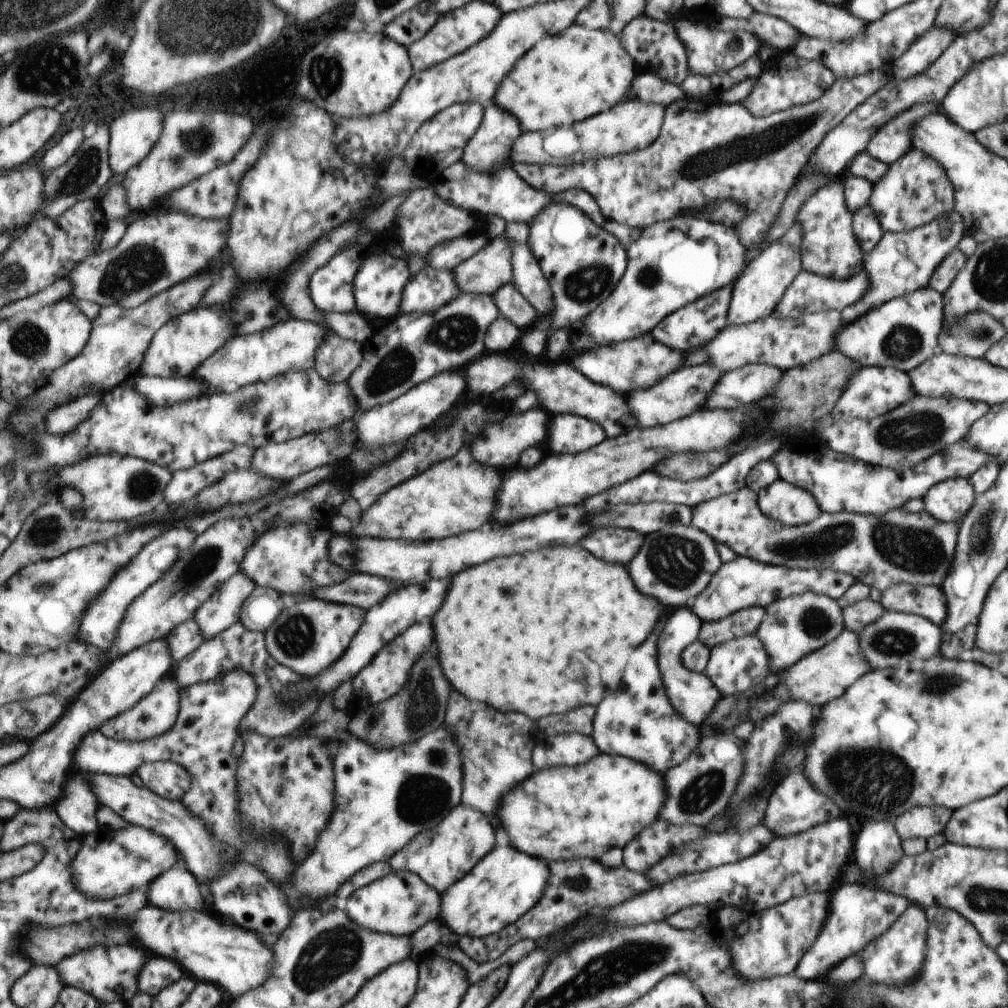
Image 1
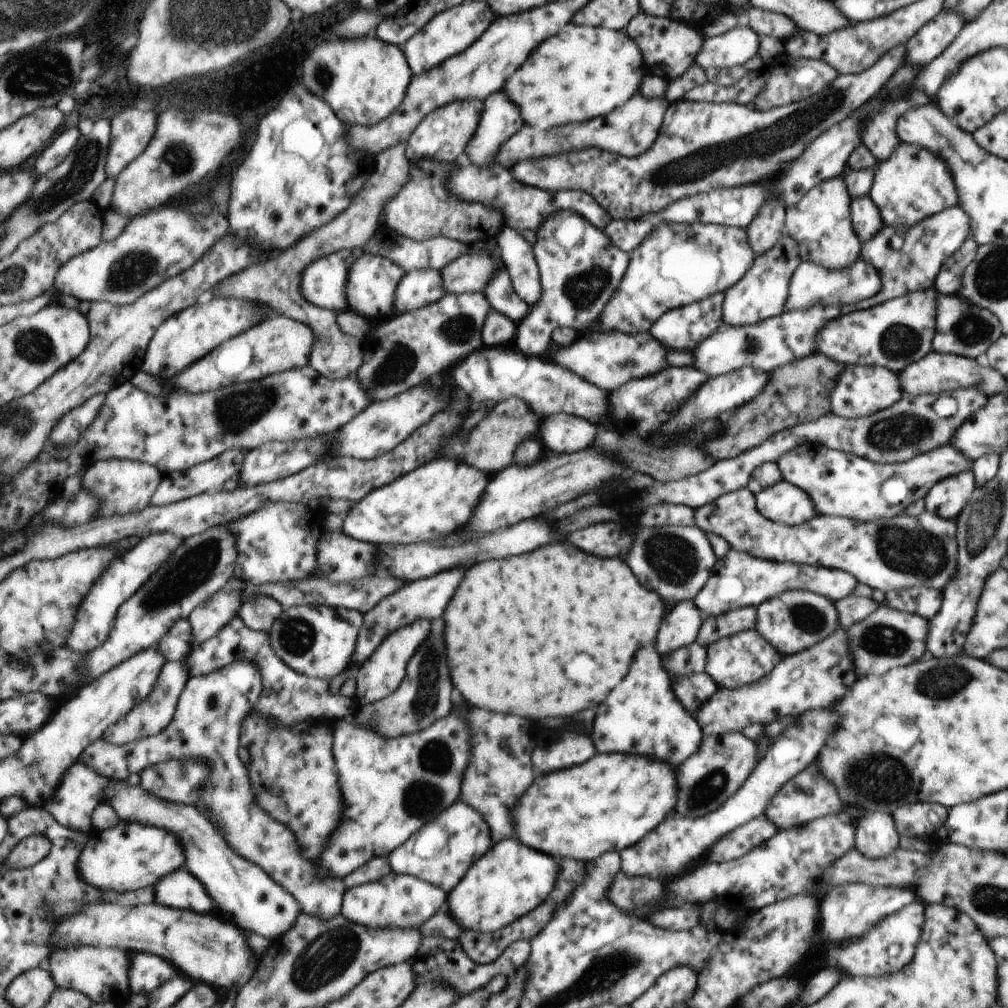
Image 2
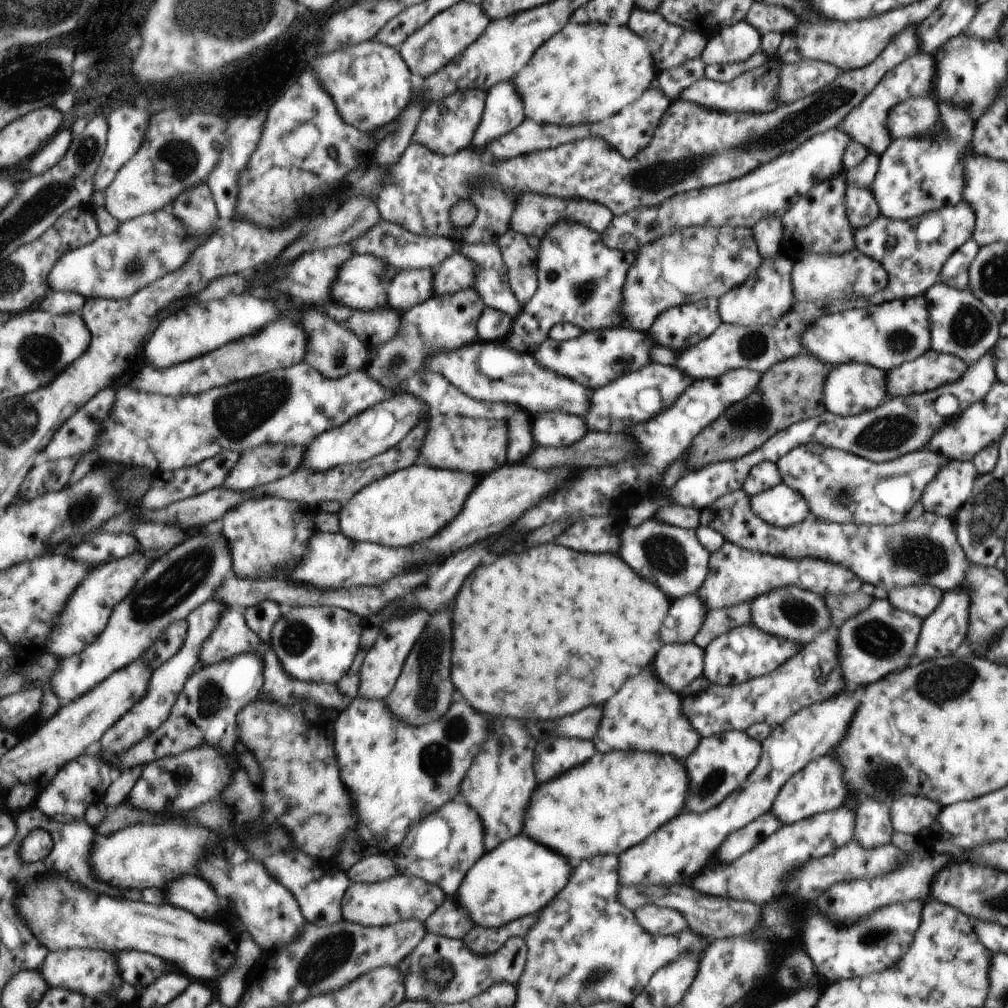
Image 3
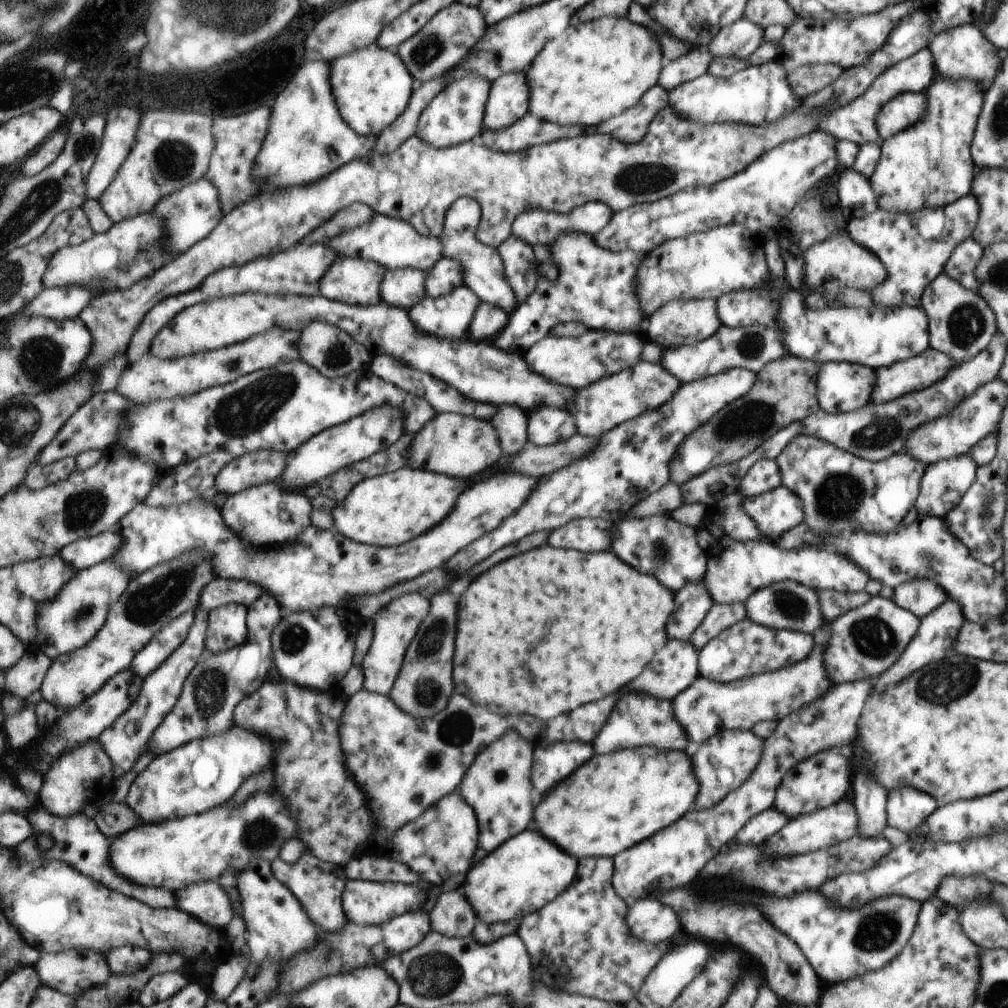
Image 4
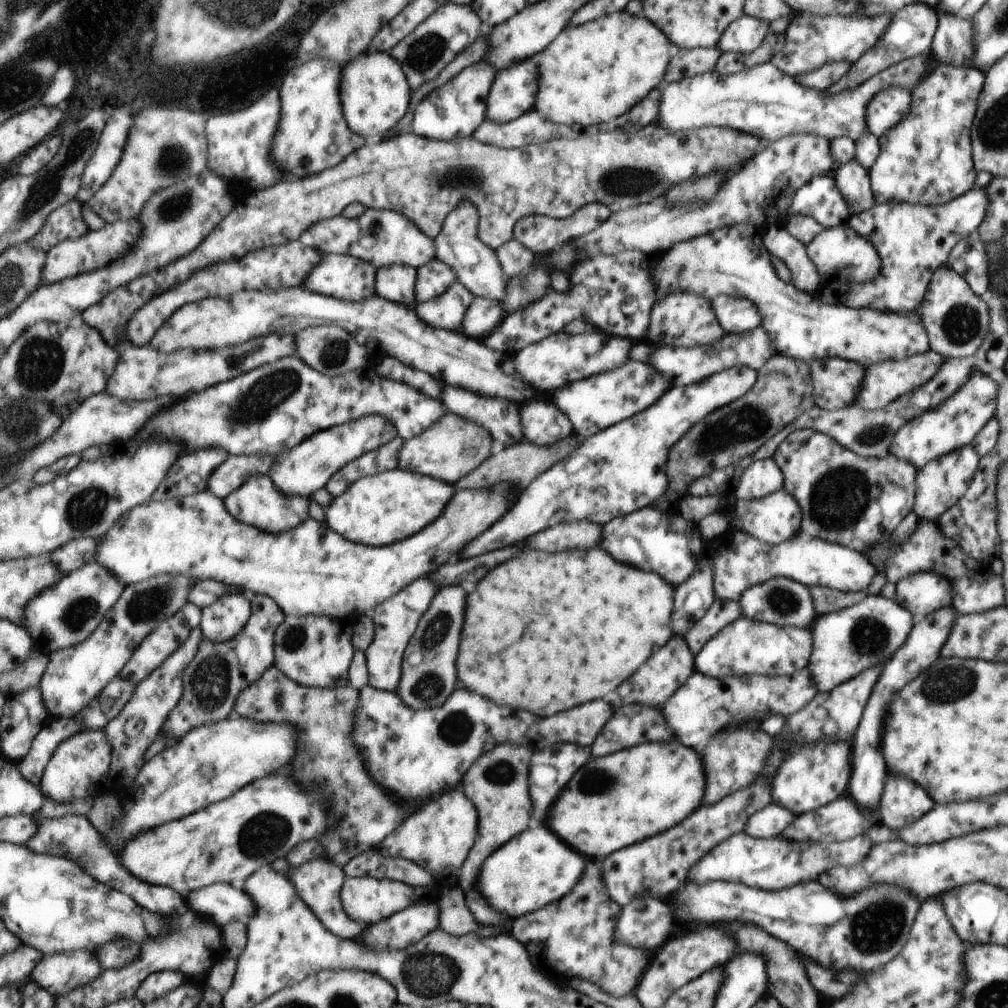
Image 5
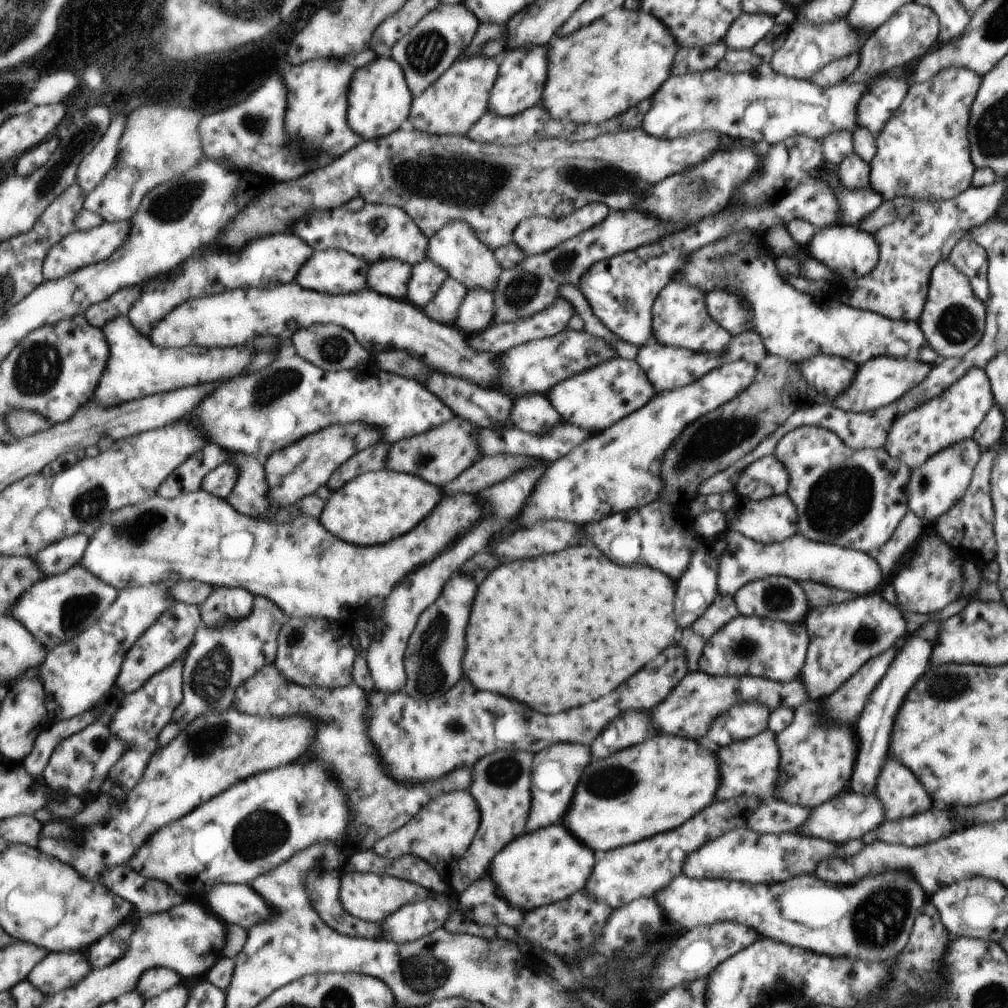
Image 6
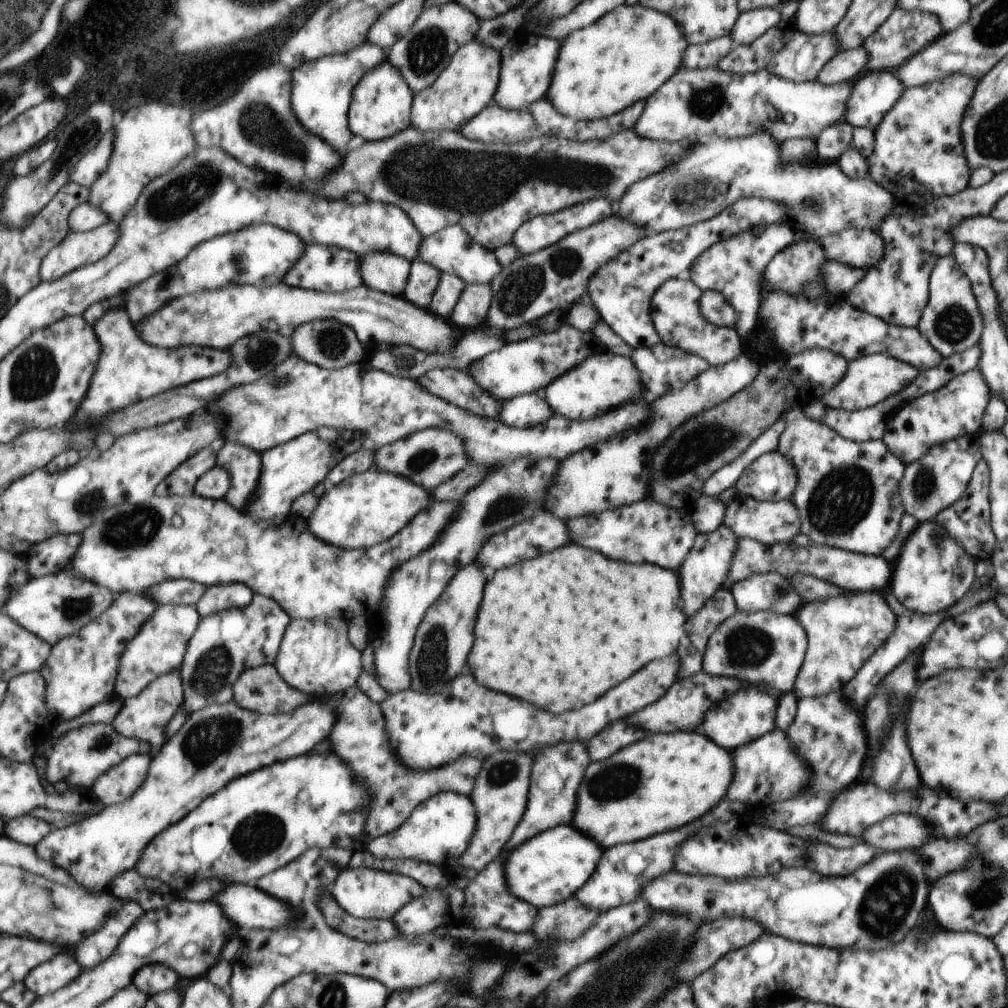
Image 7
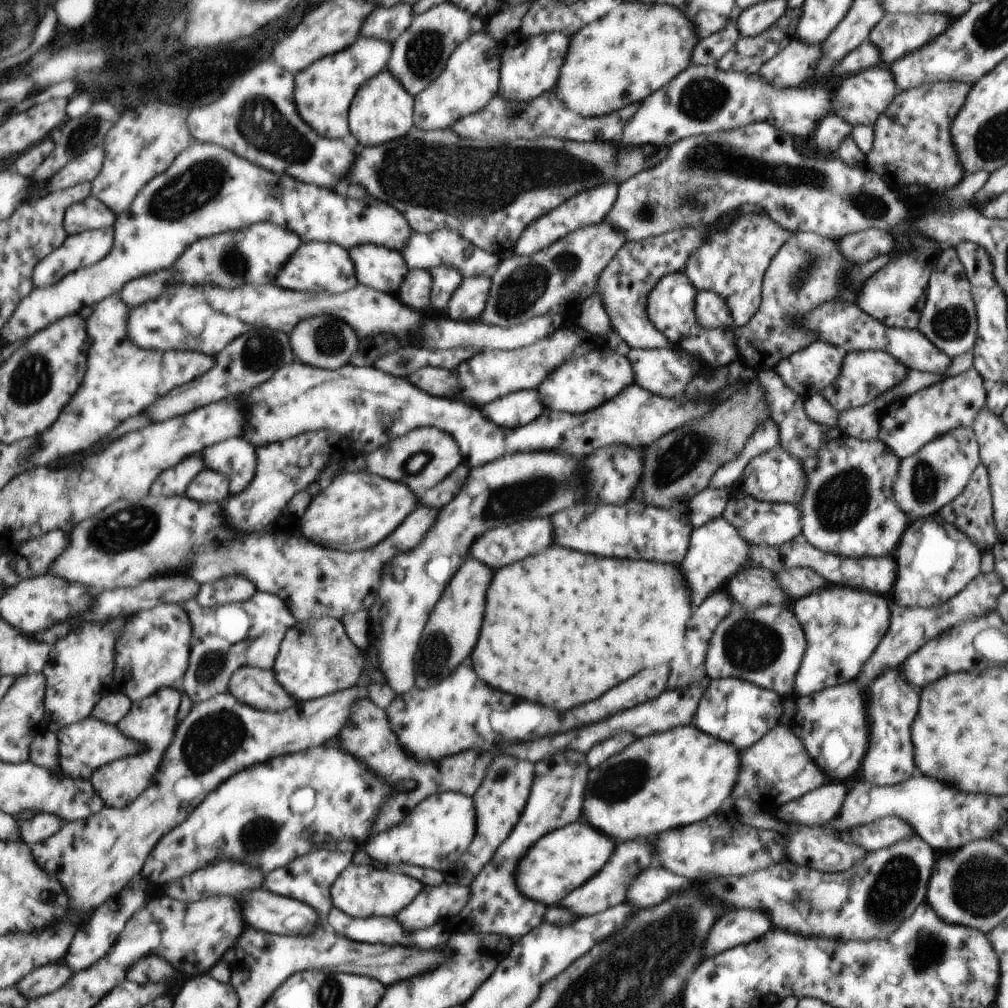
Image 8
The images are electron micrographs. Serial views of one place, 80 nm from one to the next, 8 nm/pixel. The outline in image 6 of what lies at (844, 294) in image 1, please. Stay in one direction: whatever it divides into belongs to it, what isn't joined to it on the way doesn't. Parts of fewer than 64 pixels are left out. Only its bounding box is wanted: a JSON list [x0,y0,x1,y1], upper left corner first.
[804,223,878,288]

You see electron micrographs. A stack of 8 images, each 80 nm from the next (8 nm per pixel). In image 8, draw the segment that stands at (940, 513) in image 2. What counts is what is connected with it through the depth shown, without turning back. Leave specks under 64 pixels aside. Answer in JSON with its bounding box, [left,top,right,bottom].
[893,427,980,521]

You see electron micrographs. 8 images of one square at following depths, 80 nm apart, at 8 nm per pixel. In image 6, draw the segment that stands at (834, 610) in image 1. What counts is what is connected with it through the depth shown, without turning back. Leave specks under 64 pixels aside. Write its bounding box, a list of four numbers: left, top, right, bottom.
[733,575,809,623]

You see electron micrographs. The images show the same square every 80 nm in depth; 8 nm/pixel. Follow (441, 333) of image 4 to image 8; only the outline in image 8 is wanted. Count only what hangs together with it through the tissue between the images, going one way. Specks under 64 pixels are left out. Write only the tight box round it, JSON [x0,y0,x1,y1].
[429,266,462,310]

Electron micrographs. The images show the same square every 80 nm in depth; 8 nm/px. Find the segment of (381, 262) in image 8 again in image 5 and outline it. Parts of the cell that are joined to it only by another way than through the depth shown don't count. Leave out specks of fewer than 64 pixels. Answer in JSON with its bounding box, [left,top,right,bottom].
[375,265,416,308]

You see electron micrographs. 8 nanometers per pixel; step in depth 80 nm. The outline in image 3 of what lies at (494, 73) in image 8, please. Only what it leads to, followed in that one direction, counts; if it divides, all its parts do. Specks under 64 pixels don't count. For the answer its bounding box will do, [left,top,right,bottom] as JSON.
[412,89,485,156]

